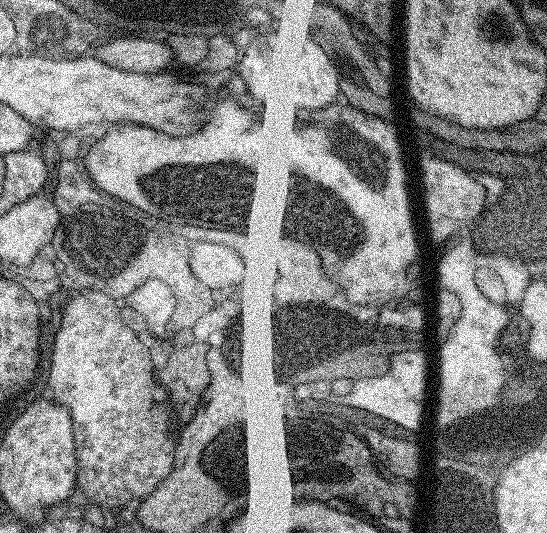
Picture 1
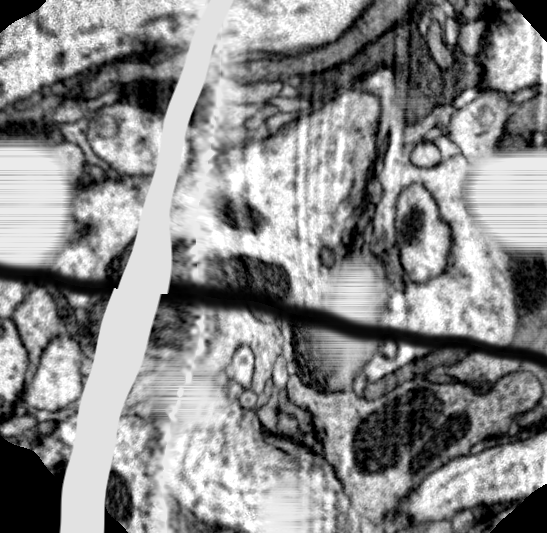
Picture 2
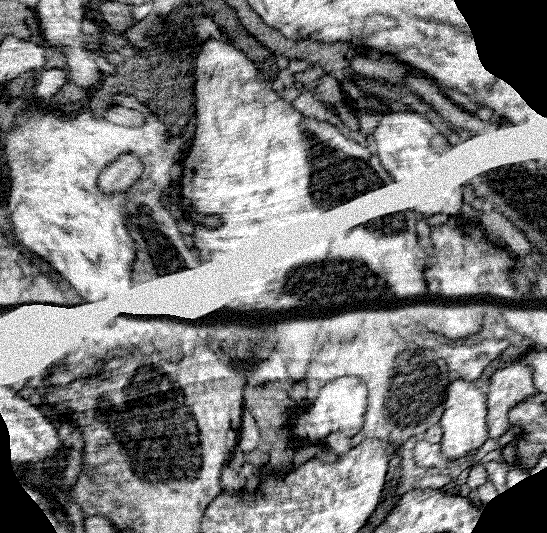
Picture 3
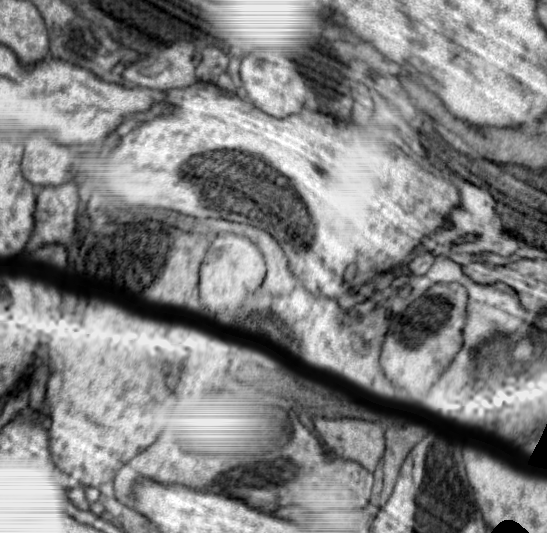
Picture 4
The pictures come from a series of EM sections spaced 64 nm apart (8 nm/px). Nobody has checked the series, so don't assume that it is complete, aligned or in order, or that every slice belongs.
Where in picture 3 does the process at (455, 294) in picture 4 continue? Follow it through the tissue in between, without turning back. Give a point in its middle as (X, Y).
(117, 178)

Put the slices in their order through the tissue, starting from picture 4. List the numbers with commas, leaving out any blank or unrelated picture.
4, 2, 1, 3

